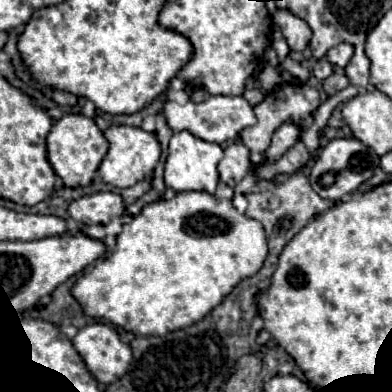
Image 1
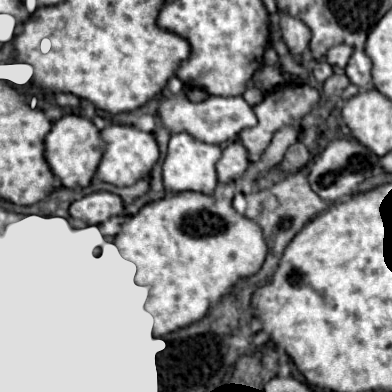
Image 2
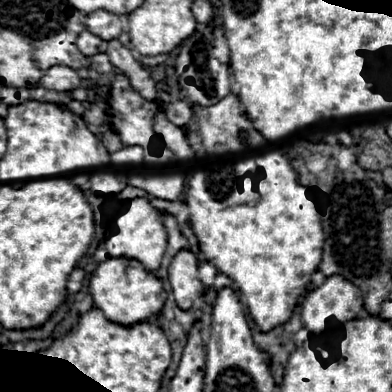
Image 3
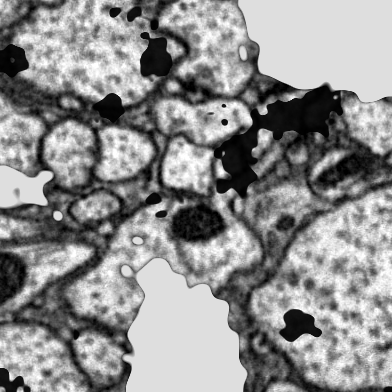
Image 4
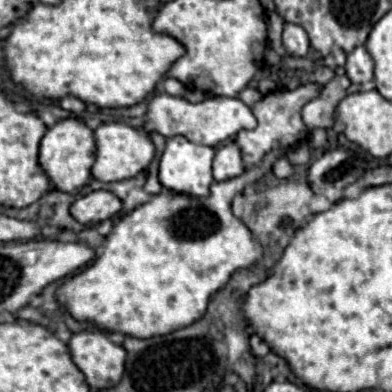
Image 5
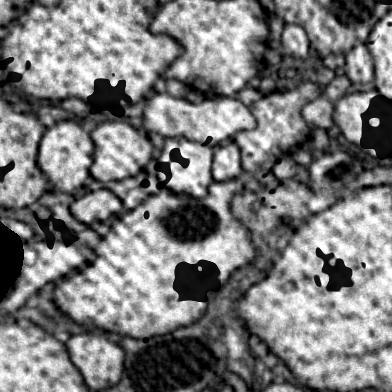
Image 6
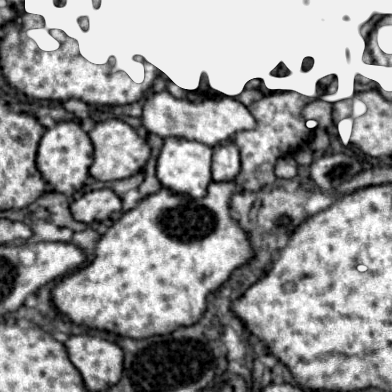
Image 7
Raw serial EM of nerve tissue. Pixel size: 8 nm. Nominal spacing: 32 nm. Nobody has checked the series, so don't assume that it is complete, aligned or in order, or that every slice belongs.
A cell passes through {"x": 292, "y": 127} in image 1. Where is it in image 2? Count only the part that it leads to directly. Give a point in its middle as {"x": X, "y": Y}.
{"x": 181, "y": 255}

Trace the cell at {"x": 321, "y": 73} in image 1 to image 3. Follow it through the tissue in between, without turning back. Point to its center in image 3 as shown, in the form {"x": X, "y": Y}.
{"x": 100, "y": 62}

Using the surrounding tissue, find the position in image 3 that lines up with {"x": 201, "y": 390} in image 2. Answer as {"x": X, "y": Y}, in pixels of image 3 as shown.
{"x": 384, "y": 208}

